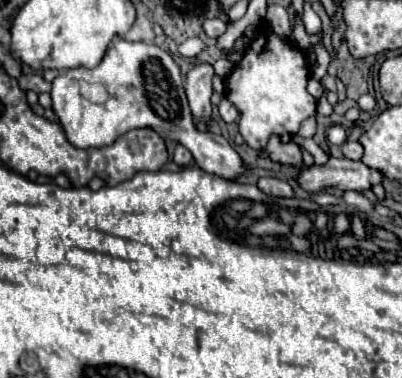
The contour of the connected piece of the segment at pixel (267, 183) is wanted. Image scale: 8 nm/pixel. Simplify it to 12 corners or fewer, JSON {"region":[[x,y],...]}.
{"region":[[262,177],[256,185],[272,197],[294,197],[292,187],[276,177]]}

